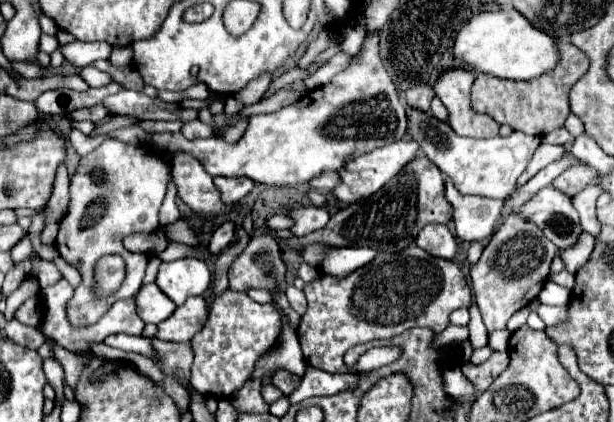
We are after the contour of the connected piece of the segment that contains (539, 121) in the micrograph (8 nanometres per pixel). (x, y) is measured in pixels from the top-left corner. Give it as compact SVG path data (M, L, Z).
M559 40L559 64L535 78L535 80L503 80L503 78L493 78L485 74L477 74L473 90L471 90L471 104L477 112L485 112L493 116L499 124L509 124L513 130L533 134L533 136L545 136L553 130L563 128L567 116L569 116L569 90L571 86L587 72L589 60L587 56L575 48L571 42Z

